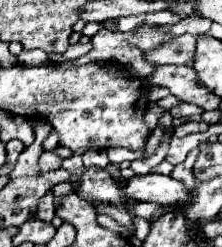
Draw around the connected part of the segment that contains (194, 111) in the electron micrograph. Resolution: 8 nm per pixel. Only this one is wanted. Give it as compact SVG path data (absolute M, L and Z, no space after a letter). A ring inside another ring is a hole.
M181 103L181 105L173 107L169 113L175 119L179 119L179 117L189 117L189 115L203 115L203 109L201 107L195 107L195 105L189 105L189 103Z

